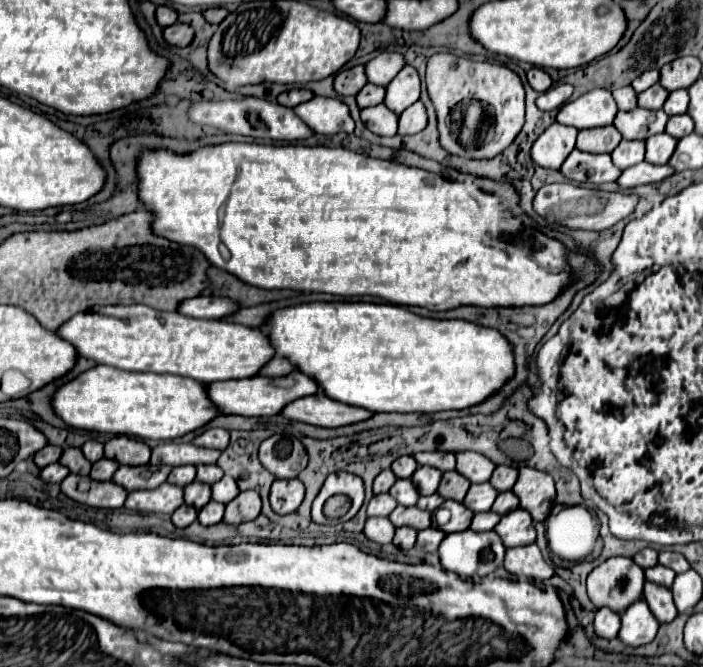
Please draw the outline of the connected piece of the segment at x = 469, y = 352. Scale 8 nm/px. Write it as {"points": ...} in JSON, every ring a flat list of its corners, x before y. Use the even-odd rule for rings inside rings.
{"points":[[347,301,297,305,275,311,273,317,269,317,269,327,269,339,277,355,287,357,297,371,313,377,327,397,373,413,437,413,467,409,483,403,515,375,513,347,509,347,509,341,499,331,463,319,427,319,397,305]]}

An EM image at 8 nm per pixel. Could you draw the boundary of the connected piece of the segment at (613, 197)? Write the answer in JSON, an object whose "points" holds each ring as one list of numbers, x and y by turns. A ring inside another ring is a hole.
{"points":[[553,183,543,185,533,201,535,211,541,217,547,217,549,221,557,221,561,225,567,225,571,229,591,229,591,231,603,231,619,223,621,219,629,217,637,207,637,195,625,193,625,191,599,191,599,189,587,189,571,183]]}

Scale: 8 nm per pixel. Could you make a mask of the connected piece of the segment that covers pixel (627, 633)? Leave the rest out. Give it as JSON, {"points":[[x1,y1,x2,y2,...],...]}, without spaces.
{"points":[[637,599,637,603,633,603,633,607,629,607,629,611,621,613,621,631,619,631,619,639,625,645,645,645,651,643,657,635,659,623,655,619,655,615,649,611,649,605,645,603,645,599]]}

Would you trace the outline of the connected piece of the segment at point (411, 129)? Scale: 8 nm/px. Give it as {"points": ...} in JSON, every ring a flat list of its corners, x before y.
{"points":[[421,101,413,103,405,109,399,117,399,133,401,135,415,135,427,127,427,109]]}

